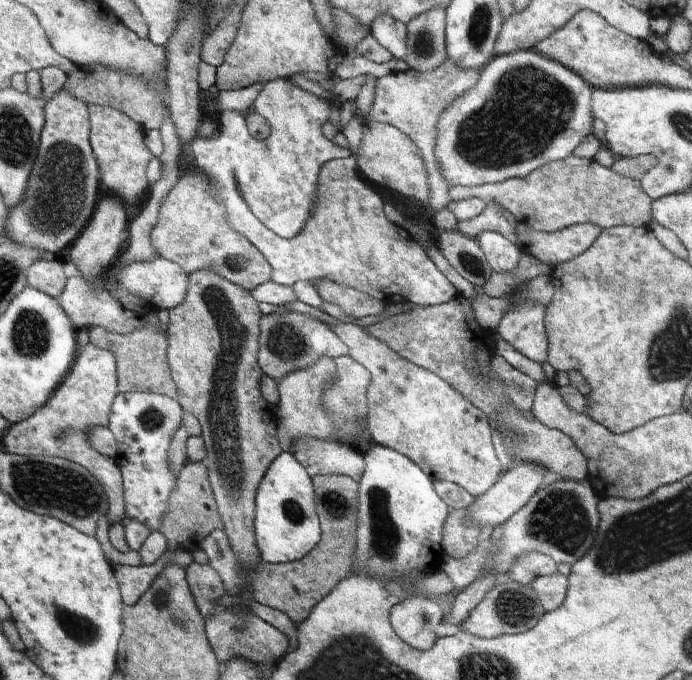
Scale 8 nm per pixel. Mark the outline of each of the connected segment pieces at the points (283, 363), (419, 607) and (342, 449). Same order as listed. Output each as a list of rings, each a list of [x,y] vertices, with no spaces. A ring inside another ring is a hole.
[[[282,308],[279,312],[262,315],[259,330],[258,365],[265,376],[278,382],[296,370],[314,366],[314,362],[318,362],[320,358],[336,359],[340,356],[349,356],[349,350],[344,342],[324,322],[308,314]]]
[[[421,594],[394,604],[389,617],[391,628],[398,638],[420,651],[435,646],[436,627],[443,619],[444,614],[436,599]]]
[[[303,437],[293,441],[292,454],[304,466],[308,475],[344,475],[360,483],[365,461],[363,454],[340,442],[328,442],[314,437]]]

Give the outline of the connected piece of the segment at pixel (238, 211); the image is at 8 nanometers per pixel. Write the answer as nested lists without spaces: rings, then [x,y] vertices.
[[[217,134],[211,138],[198,136],[190,144],[190,148],[192,148],[192,164],[210,178],[210,188],[212,188],[214,198],[222,202],[228,212],[230,228],[242,234],[266,258],[272,268],[270,281],[275,284],[292,287],[299,281],[313,283],[314,280],[330,280],[330,282],[336,282],[338,286],[348,286],[372,298],[380,298],[385,305],[410,302],[412,305],[419,306],[440,305],[458,295],[456,288],[438,270],[426,252],[422,250],[422,246],[416,244],[416,240],[404,228],[393,224],[386,218],[383,210],[384,201],[379,196],[378,190],[374,190],[373,185],[368,186],[364,182],[357,169],[356,157],[332,160],[322,166],[317,186],[316,204],[310,212],[310,218],[304,230],[296,234],[294,238],[284,239],[266,228],[250,212],[247,202],[244,202],[238,190],[238,184],[234,180],[234,164],[232,164],[232,158],[228,156],[226,140],[220,140],[220,135]]]

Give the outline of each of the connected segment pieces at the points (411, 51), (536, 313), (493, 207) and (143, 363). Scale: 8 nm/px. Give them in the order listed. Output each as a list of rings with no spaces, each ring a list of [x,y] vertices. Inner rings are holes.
[[[434,8],[412,18],[405,26],[408,30],[408,54],[404,61],[410,69],[432,72],[447,60],[445,10]]]
[[[514,302],[496,328],[500,338],[514,350],[540,364],[547,361],[549,352],[544,310],[542,304]]]
[[[496,202],[485,204],[485,208],[479,216],[469,220],[458,221],[457,231],[474,239],[482,232],[496,232],[510,240],[514,246],[518,246],[518,249],[523,250],[522,242],[516,236],[516,229],[502,216],[502,212],[500,212],[502,209],[500,204],[496,204]]]
[[[152,323],[138,327],[131,334],[120,335],[108,333],[104,328],[92,327],[89,332],[89,341],[98,348],[106,348],[114,354],[117,366],[119,393],[144,392],[155,393],[176,399],[178,390],[172,379],[167,362],[167,337]]]

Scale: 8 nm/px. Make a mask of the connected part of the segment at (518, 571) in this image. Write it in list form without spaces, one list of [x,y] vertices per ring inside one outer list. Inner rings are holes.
[[[528,552],[524,556],[518,556],[514,562],[512,562],[512,568],[510,568],[510,574],[508,578],[518,582],[522,585],[531,586],[532,582],[540,576],[550,576],[550,574],[556,574],[557,563],[546,556],[546,554],[540,554],[540,552]]]

